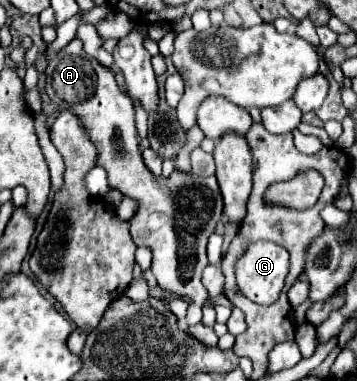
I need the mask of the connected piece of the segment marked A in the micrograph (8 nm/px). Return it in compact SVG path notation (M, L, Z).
M74 38L62 52L56 52L54 56L48 58L46 74L48 74L46 94L62 110L72 110L72 114L76 114L82 128L88 132L88 138L92 140L92 144L98 150L96 166L102 166L108 172L108 186L120 190L126 198L136 200L136 214L128 222L130 234L138 246L146 246L152 250L152 254L154 254L152 272L156 276L158 286L166 292L172 292L178 298L184 298L186 302L191 300L187 309L187 319L191 322L191 326L199 323L202 320L202 305L204 306L209 297L200 282L202 270L208 264L206 244L208 244L208 236L214 232L214 228L222 216L222 194L220 194L216 178L214 176L200 178L200 176L194 176L192 172L180 172L180 170L174 170L168 178L162 178L162 176L154 176L146 168L146 164L142 160L140 138L136 132L132 100L118 86L116 72L112 68L106 68L100 62L88 58L84 54L84 48L80 46L78 38Z

